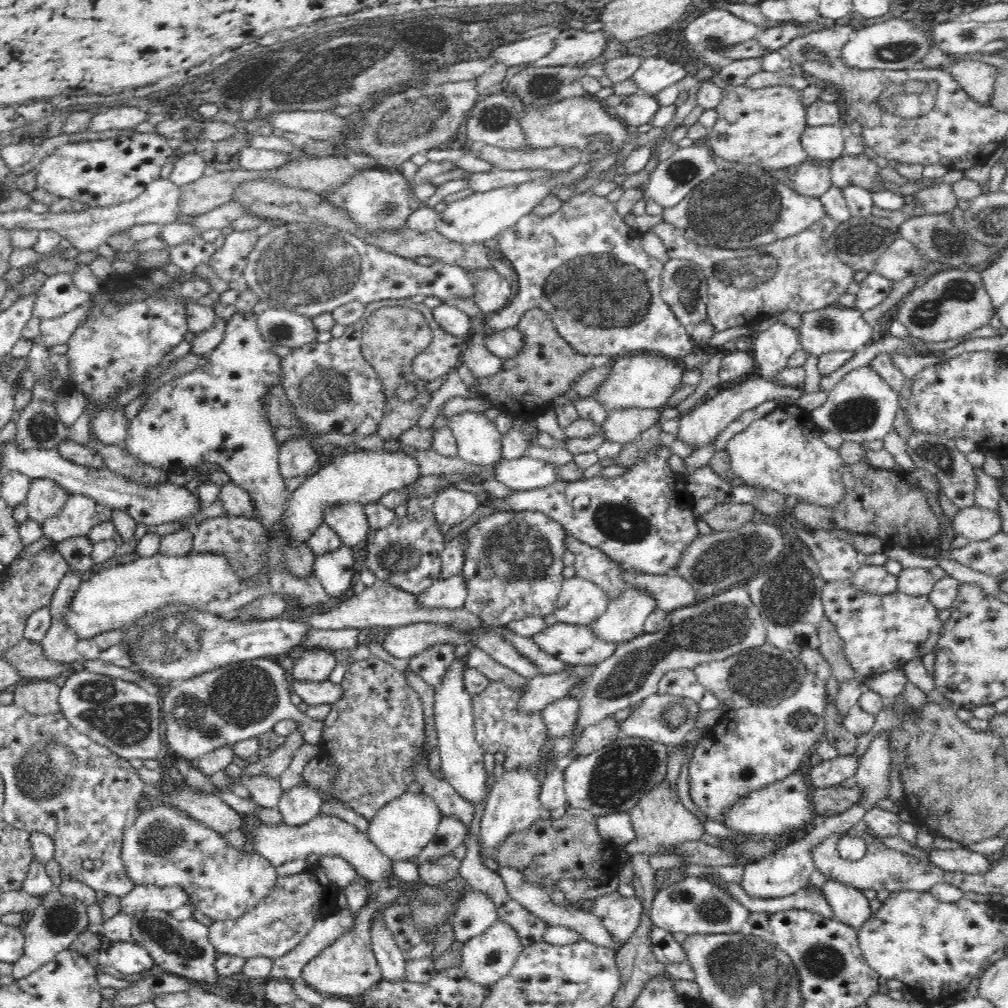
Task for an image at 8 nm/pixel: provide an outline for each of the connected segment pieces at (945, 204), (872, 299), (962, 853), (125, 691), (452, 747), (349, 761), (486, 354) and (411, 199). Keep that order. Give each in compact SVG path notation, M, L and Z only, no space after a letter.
M952 184L935 185L915 193L915 201L923 210L923 214L957 213L957 199Z
M868 274L862 282L860 282L860 290L856 294L856 308L860 313L872 310L874 307L882 304L888 299L894 282L886 279L878 274Z
M933 848L929 854L932 864L948 872L966 874L986 874L992 870L994 862L989 856L971 852L966 848L958 850L939 850Z
M86 669L74 671L67 677L59 692L59 705L65 718L78 733L87 736L97 744L106 746L113 754L129 759L156 760L161 752L160 744L160 708L161 694L151 692L145 686L114 678L105 674L88 672Z
M456 657L452 662L451 665L447 668L447 671L445 672L445 675L443 676L443 679L439 682L439 685L435 688L434 691L434 721L436 722L436 732L438 733L438 746L437 750L440 752L440 757L441 757L441 769L443 773L444 780L447 781L454 790L457 791L457 794L461 797L464 798L465 800L468 800L470 803L473 805L476 803L480 803L479 801L482 799L487 799L488 796L490 796L490 792L485 797L486 795L486 790L487 790L487 772L485 771L484 767L484 754L485 751L480 747L480 744L476 741L475 738L475 719L473 715L473 708L472 708L472 695L469 695L466 692L466 687L464 687L464 681L462 680L462 676L464 676L464 670L466 670L467 664L465 663L463 658L458 658Z
M373 654L353 662L343 676L344 698L331 705L332 711L324 721L324 735L318 744L321 754L316 760L330 758L339 766L332 797L348 809L371 821L388 802L407 793L406 789L416 782L416 762L424 758L426 732L422 701L418 693L406 683L404 673L392 664Z
M477 337L472 338L460 359L464 363L465 372L472 372L478 378L490 378L502 372L502 359L488 350Z
M379 167L354 173L344 184L322 197L328 204L345 210L356 224L362 225L372 235L381 231L398 231L406 228L408 217L419 205L419 200L414 192L410 191L408 181L399 169Z

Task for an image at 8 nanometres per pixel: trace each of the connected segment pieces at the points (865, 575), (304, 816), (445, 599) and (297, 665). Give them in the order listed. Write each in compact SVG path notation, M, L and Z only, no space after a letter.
M859 565L851 578L856 590L863 590L866 594L892 594L897 591L898 575L892 575L886 571L884 565Z
M300 786L281 794L278 809L290 826L306 824L320 813L323 800L317 790Z
M456 573L448 578L438 578L424 592L416 594L420 605L430 608L457 609L464 607L468 585L462 573Z
M324 649L303 650L293 659L293 678L296 680L329 680L330 672L336 666L336 657Z

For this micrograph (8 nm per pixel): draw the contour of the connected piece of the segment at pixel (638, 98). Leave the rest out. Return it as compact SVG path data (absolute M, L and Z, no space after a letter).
M634 93L624 96L624 99L611 111L626 125L642 126L650 123L656 112L660 108L660 103L655 97L643 93Z

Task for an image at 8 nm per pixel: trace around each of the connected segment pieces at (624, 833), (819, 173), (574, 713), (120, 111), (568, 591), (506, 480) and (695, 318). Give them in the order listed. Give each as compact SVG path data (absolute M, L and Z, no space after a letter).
M626 811L613 812L596 817L597 829L603 839L615 845L626 845L635 838L631 814Z
M806 161L791 175L790 186L803 195L820 198L833 185L828 163Z
M570 695L563 696L542 710L542 719L548 727L550 739L564 738L574 733L578 726L578 714L580 714L580 701Z
M108 108L106 112L94 114L88 130L90 132L104 132L104 130L124 130L124 128L134 128L146 120L146 112L140 112L138 108Z
M574 575L563 580L553 613L558 623L590 625L605 613L609 602L602 587Z
M520 457L514 460L504 458L493 470L495 479L512 491L544 488L557 480L557 468L545 460Z
M671 258L662 272L661 298L678 321L687 328L708 322L707 281L702 270L691 261Z

